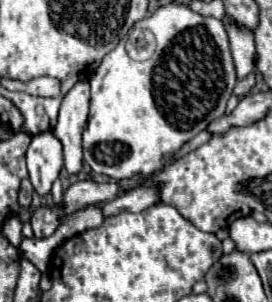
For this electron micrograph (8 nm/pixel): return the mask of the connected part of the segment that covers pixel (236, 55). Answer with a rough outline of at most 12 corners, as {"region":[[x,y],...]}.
{"region":[[223,19],[237,79],[255,69],[255,39],[249,29]]}

